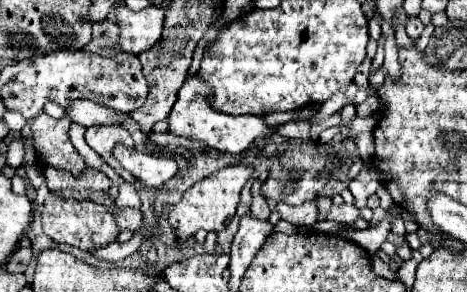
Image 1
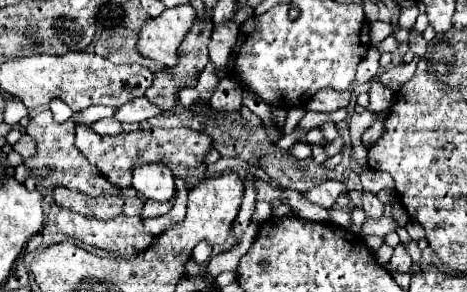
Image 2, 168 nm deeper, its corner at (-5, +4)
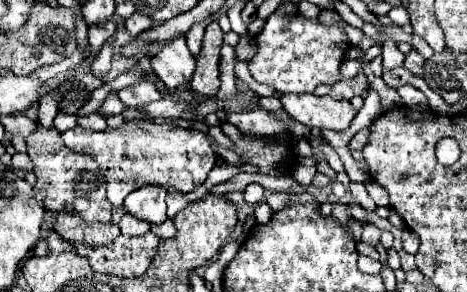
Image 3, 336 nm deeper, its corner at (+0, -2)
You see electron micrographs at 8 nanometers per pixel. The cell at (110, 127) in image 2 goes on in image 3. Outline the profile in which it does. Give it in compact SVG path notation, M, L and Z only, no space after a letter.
M92 112L88 116L78 116L78 124L84 126L84 128L90 128L90 130L100 130L100 128L108 126L106 120L100 114L96 114L96 112Z

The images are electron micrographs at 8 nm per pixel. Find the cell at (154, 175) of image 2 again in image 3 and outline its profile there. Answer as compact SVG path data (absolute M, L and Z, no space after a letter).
M146 186L140 190L134 190L122 204L124 212L132 214L138 220L150 222L150 224L162 224L166 216L166 190Z

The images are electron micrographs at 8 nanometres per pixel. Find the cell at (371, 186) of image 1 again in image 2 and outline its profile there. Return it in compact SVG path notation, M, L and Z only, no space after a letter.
M361 192L361 198L363 198L363 210L367 216L379 218L383 214L383 204L377 200L373 192Z

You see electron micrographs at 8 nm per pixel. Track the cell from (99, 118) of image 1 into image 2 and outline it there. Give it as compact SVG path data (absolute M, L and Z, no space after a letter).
M135 98L135 100L119 106L113 114L113 120L121 122L121 124L123 122L145 122L157 114L159 114L159 108L153 106L151 102L147 102L147 98Z

